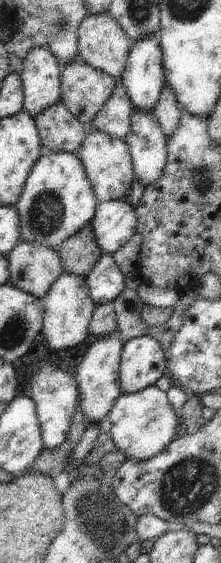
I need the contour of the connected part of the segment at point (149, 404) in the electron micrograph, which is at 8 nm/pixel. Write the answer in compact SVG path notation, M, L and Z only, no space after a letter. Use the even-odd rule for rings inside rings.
M156 385L139 393L122 393L101 423L101 427L111 434L116 450L121 451L125 459L142 461L143 464L159 455L180 434L182 426L180 413L171 407L166 392Z

